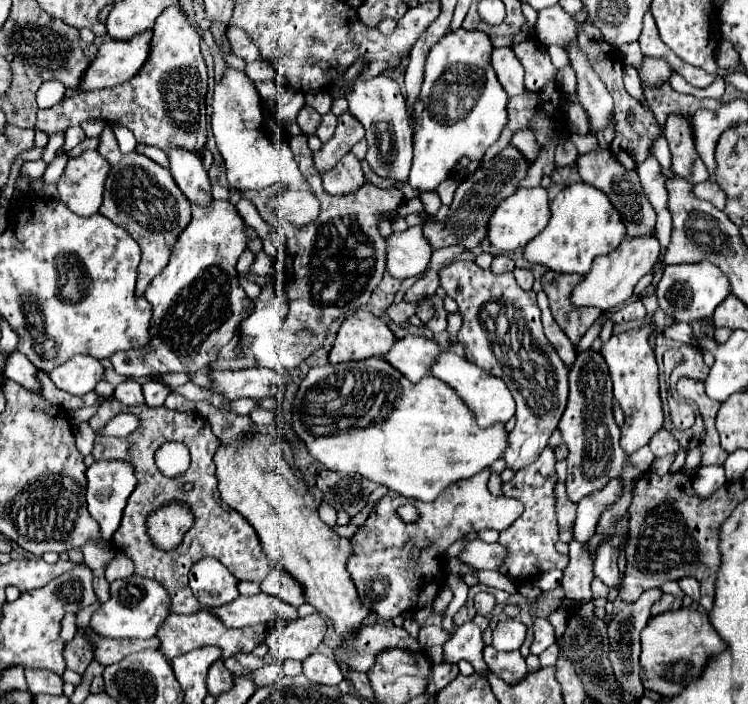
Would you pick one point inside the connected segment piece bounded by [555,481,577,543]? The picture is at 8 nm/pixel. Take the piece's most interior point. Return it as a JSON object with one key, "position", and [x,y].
{"position":[565,511]}

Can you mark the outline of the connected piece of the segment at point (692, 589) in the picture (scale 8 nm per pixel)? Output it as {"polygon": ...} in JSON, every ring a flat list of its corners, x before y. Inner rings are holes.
{"polygon":[[683,577,677,583,679,583,679,587,683,589,685,595,693,597,693,601,699,601,699,587,697,587,697,579,695,577]]}

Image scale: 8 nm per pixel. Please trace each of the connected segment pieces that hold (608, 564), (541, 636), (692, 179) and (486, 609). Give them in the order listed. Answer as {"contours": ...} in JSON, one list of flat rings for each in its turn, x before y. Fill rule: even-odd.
{"contours":[[[625,515,617,523,617,531,615,531,613,539,605,541,595,553,595,577,599,577,609,589,617,589,617,591,621,591,621,577,619,577,619,569,617,569,617,545,621,541,627,525,629,525,629,515]],[[535,619,535,639,531,643,531,653,533,655,541,655,549,645,555,643,555,633,553,633,553,625,547,619]],[[669,115,665,123,665,139,669,141,671,149,671,169,687,179,691,185,703,183,709,179,709,171,705,163,701,163,695,147,693,147,693,133,689,131,689,117]],[[477,593,475,595,475,609,479,615,491,615,493,607,495,607,493,595,489,595,489,593]]]}

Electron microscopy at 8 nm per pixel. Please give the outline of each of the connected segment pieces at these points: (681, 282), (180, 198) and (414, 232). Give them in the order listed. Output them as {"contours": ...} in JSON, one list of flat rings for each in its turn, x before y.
{"contours":[[[681,263,681,265,669,265,663,273,663,279,659,281,659,307,673,317,675,321,693,323,701,317,711,317,715,307,731,293,731,285,727,275,713,263]],[[109,127,103,129,99,139,101,143,97,151,111,165,111,171,105,181,105,193,103,193,103,203,99,207,99,213,111,219,113,223,121,225,123,229,127,229,129,235,139,243,141,265,139,265,135,295,141,297,147,285,151,283,151,279,159,275,169,263,169,255,173,245,177,243,177,237,183,233,183,229,191,221,191,207,185,195,181,195,181,189,173,181,169,169,163,169,161,165,157,165,145,155,121,153,117,147,117,139]],[[409,227,387,239,387,271,397,279,421,277,431,259,431,245,423,235,423,227]]]}

